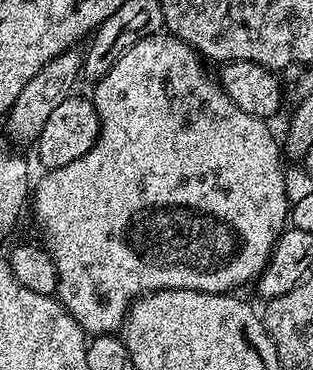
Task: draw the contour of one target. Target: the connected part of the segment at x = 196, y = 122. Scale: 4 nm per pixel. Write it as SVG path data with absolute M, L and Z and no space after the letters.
M164 30L134 42L134 46L130 46L130 50L126 50L122 58L114 62L114 66L110 66L105 76L95 81L93 88L96 89L90 93L92 105L100 119L100 137L94 146L82 154L82 158L66 166L47 169L43 173L45 176L37 184L35 181L31 189L30 212L36 215L36 224L40 227L39 239L43 247L48 249L58 270L60 281L56 284L55 295L85 333L92 336L119 333L125 327L129 308L149 292L160 292L163 288L181 288L228 294L240 290L236 288L243 284L251 285L268 264L276 240L286 231L290 220L290 195L288 196L288 184L284 181L285 161L282 159L281 141L272 137L271 130L264 125L267 123L261 117L246 114L242 106L235 104L225 94L219 79L204 69L203 63L205 61L196 49Z

